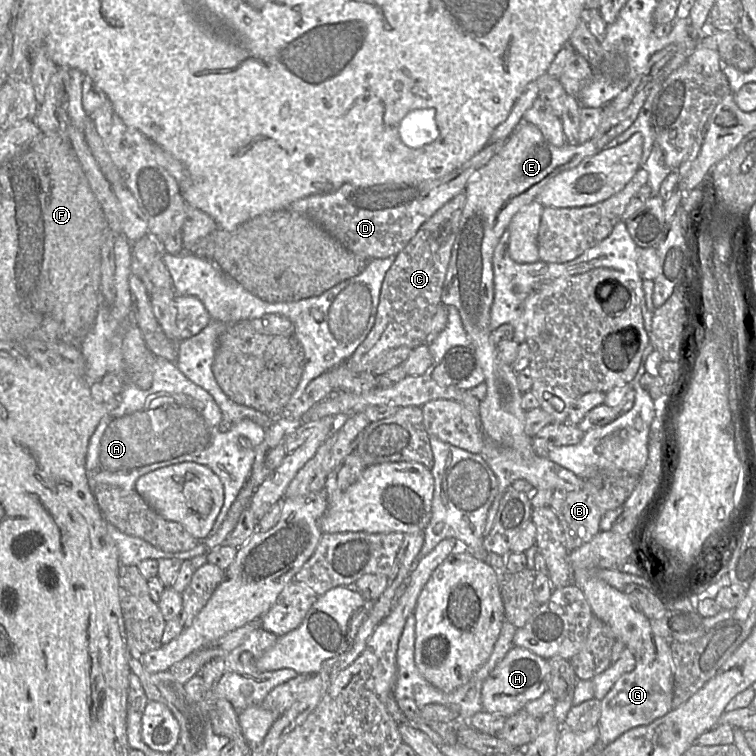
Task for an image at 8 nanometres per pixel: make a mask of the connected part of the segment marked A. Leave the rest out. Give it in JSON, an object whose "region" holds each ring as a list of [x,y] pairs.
{"region":[[[156,356],[151,387],[140,389],[133,382],[127,382],[120,394],[119,405],[101,418],[90,438],[86,475],[92,492],[100,484],[134,490],[141,476],[173,464],[195,462],[205,465],[219,477],[224,488],[223,506],[210,532],[211,536],[216,534],[245,485],[256,457],[256,449],[265,438],[265,429],[248,419],[233,424],[227,431],[221,429],[222,420],[222,412],[208,392],[189,380],[175,362]]]}

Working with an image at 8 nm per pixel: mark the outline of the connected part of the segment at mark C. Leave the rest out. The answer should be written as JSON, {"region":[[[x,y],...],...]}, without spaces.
{"region":[[[465,192],[456,195],[440,208],[430,219],[422,224],[407,246],[398,253],[382,283],[380,302],[375,323],[366,339],[344,363],[351,372],[370,372],[376,359],[388,350],[401,346],[414,349],[419,345],[427,343],[432,319],[439,306],[442,305],[441,297],[443,285],[465,203]]]}

